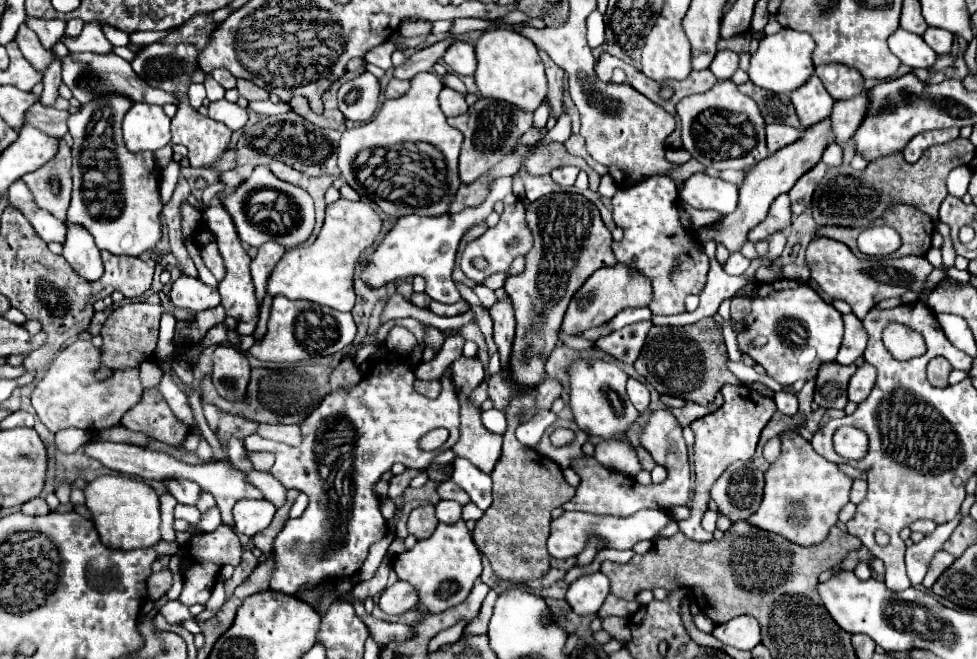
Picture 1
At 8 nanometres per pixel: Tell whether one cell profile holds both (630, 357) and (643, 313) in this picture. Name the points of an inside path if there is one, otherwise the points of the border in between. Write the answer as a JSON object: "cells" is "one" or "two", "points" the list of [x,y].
{"cells":"two","points":[[612,331],[621,330],[622,328],[624,328],[624,326],[629,326],[630,324],[636,322],[651,321]]}

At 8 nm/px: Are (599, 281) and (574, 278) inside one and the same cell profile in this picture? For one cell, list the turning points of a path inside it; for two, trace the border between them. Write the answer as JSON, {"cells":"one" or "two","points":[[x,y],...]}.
{"cells":"two","points":[[561,329],[569,303],[571,303],[575,293],[584,285],[584,282],[594,272],[599,271],[600,268],[614,267],[617,263]]}

